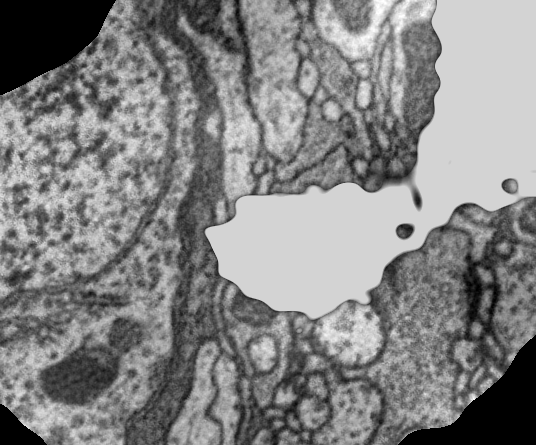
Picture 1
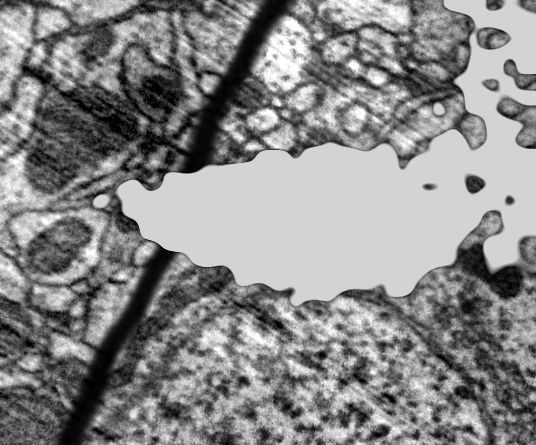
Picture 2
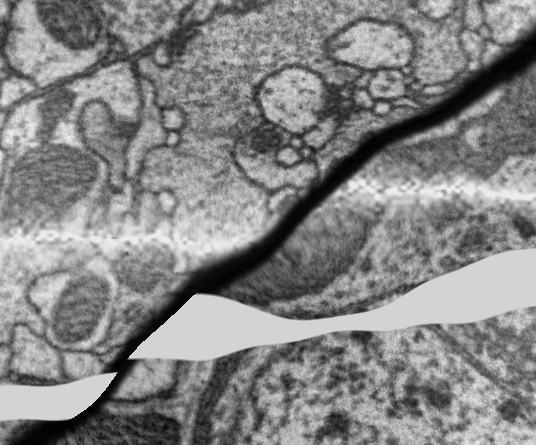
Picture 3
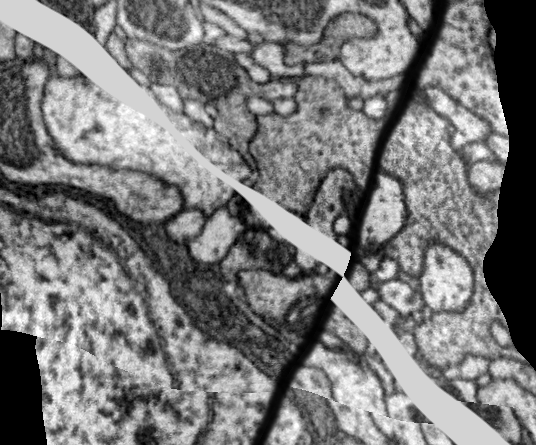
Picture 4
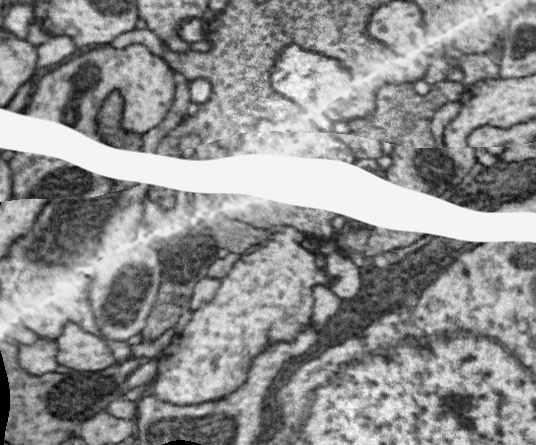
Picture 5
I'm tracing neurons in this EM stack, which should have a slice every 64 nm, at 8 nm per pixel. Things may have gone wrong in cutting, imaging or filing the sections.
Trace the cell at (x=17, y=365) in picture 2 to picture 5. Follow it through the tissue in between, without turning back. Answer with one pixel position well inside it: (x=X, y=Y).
(x=121, y=409)

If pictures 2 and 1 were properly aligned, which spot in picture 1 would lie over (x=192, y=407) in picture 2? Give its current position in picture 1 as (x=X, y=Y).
(x=105, y=58)

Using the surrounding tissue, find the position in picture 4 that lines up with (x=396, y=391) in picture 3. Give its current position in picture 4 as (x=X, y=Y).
(x=136, y=397)

